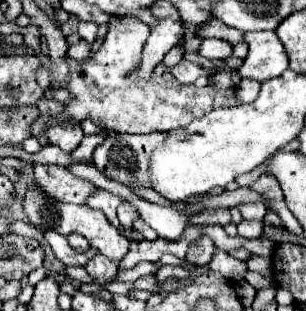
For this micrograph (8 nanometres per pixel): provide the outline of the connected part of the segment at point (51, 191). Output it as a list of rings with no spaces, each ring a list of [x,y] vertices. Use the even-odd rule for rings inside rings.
[[[34,165],[34,181],[48,197],[60,203],[82,205],[96,189],[90,181],[78,179],[66,167],[58,165]]]

